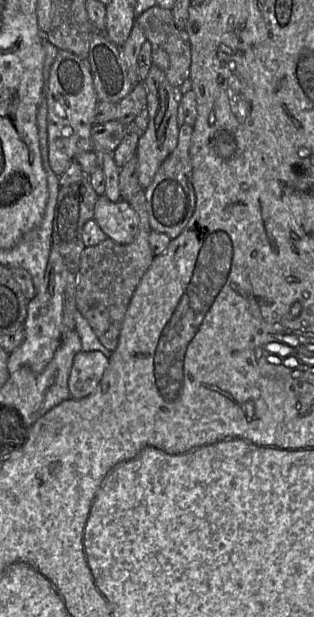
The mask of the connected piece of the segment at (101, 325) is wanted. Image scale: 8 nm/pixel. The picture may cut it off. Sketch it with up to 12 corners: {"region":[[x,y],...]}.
{"region":[[145,190],[133,242],[85,247],[76,308],[113,352],[154,254]]}

